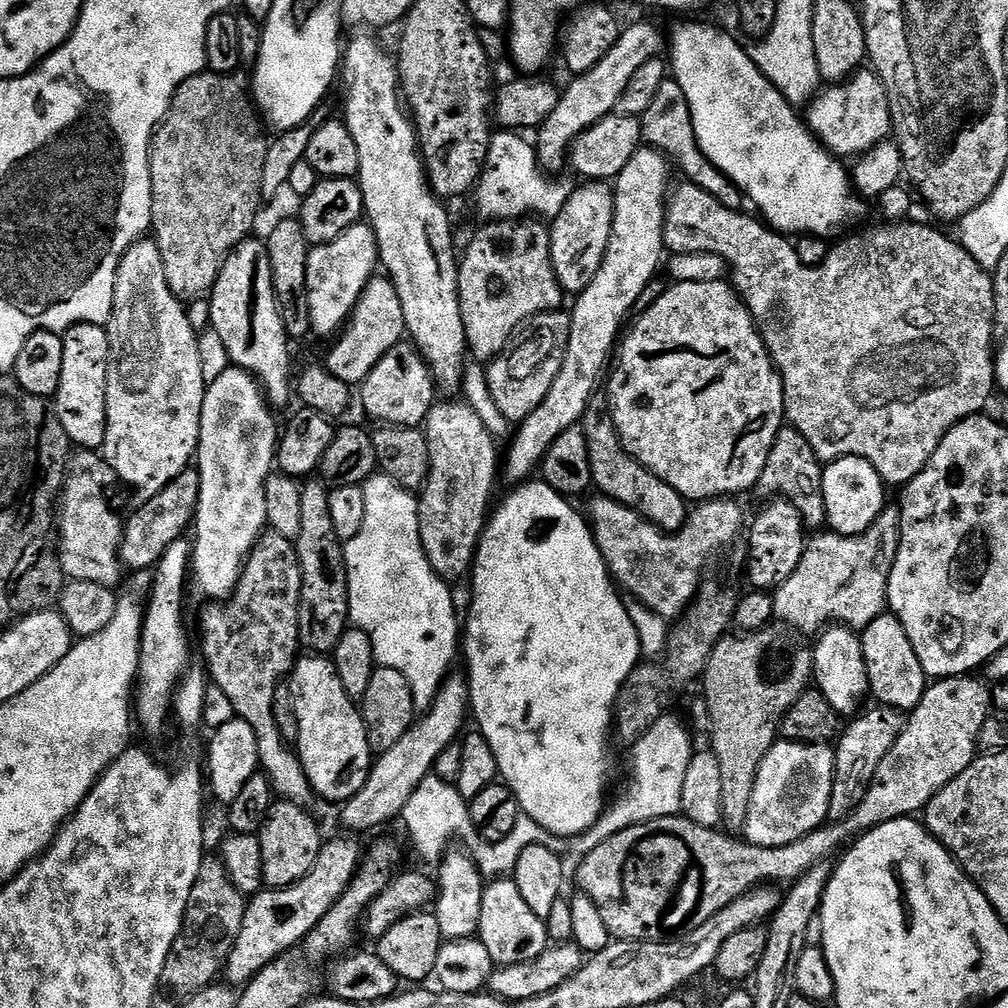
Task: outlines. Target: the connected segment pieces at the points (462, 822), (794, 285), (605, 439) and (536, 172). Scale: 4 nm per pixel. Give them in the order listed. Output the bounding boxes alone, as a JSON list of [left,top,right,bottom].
[[404,774,476,865],[665,182,994,462],[580,390,690,532],[476,130,574,221]]

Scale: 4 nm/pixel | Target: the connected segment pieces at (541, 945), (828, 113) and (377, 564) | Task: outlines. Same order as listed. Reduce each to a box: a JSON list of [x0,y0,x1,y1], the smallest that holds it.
[[480,878,550,967],[806,70,892,158],[343,486,462,702]]

